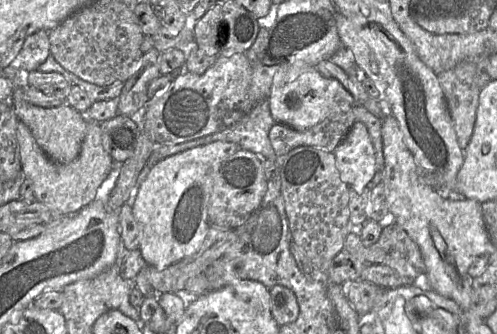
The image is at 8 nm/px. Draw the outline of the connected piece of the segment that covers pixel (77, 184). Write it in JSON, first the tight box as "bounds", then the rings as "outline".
{"bounds":[17,121,114,214],"outline":[[[20,121],[17,127],[17,141],[22,172],[33,183],[35,200],[57,213],[73,214],[90,204],[113,168],[114,161],[102,143],[100,124],[95,121],[87,121],[81,151],[78,157],[68,164],[52,161],[37,144],[29,128]]]}

